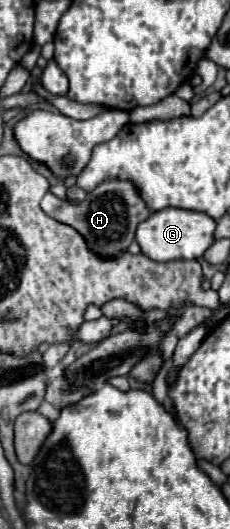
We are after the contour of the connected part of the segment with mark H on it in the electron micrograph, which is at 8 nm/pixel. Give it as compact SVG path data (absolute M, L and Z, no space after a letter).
M119 179L99 183L91 193L87 193L87 197L81 203L59 199L49 191L41 201L41 209L55 221L77 229L87 241L87 247L103 259L117 257L119 253L127 251L127 247L135 241L137 225L151 215L151 211L139 197L137 187L131 181L119 181Z

